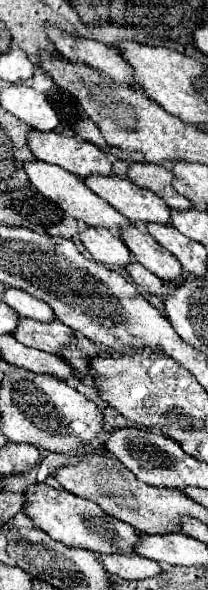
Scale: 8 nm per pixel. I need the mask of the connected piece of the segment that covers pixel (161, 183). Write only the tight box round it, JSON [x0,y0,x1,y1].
[128,163,192,211]

